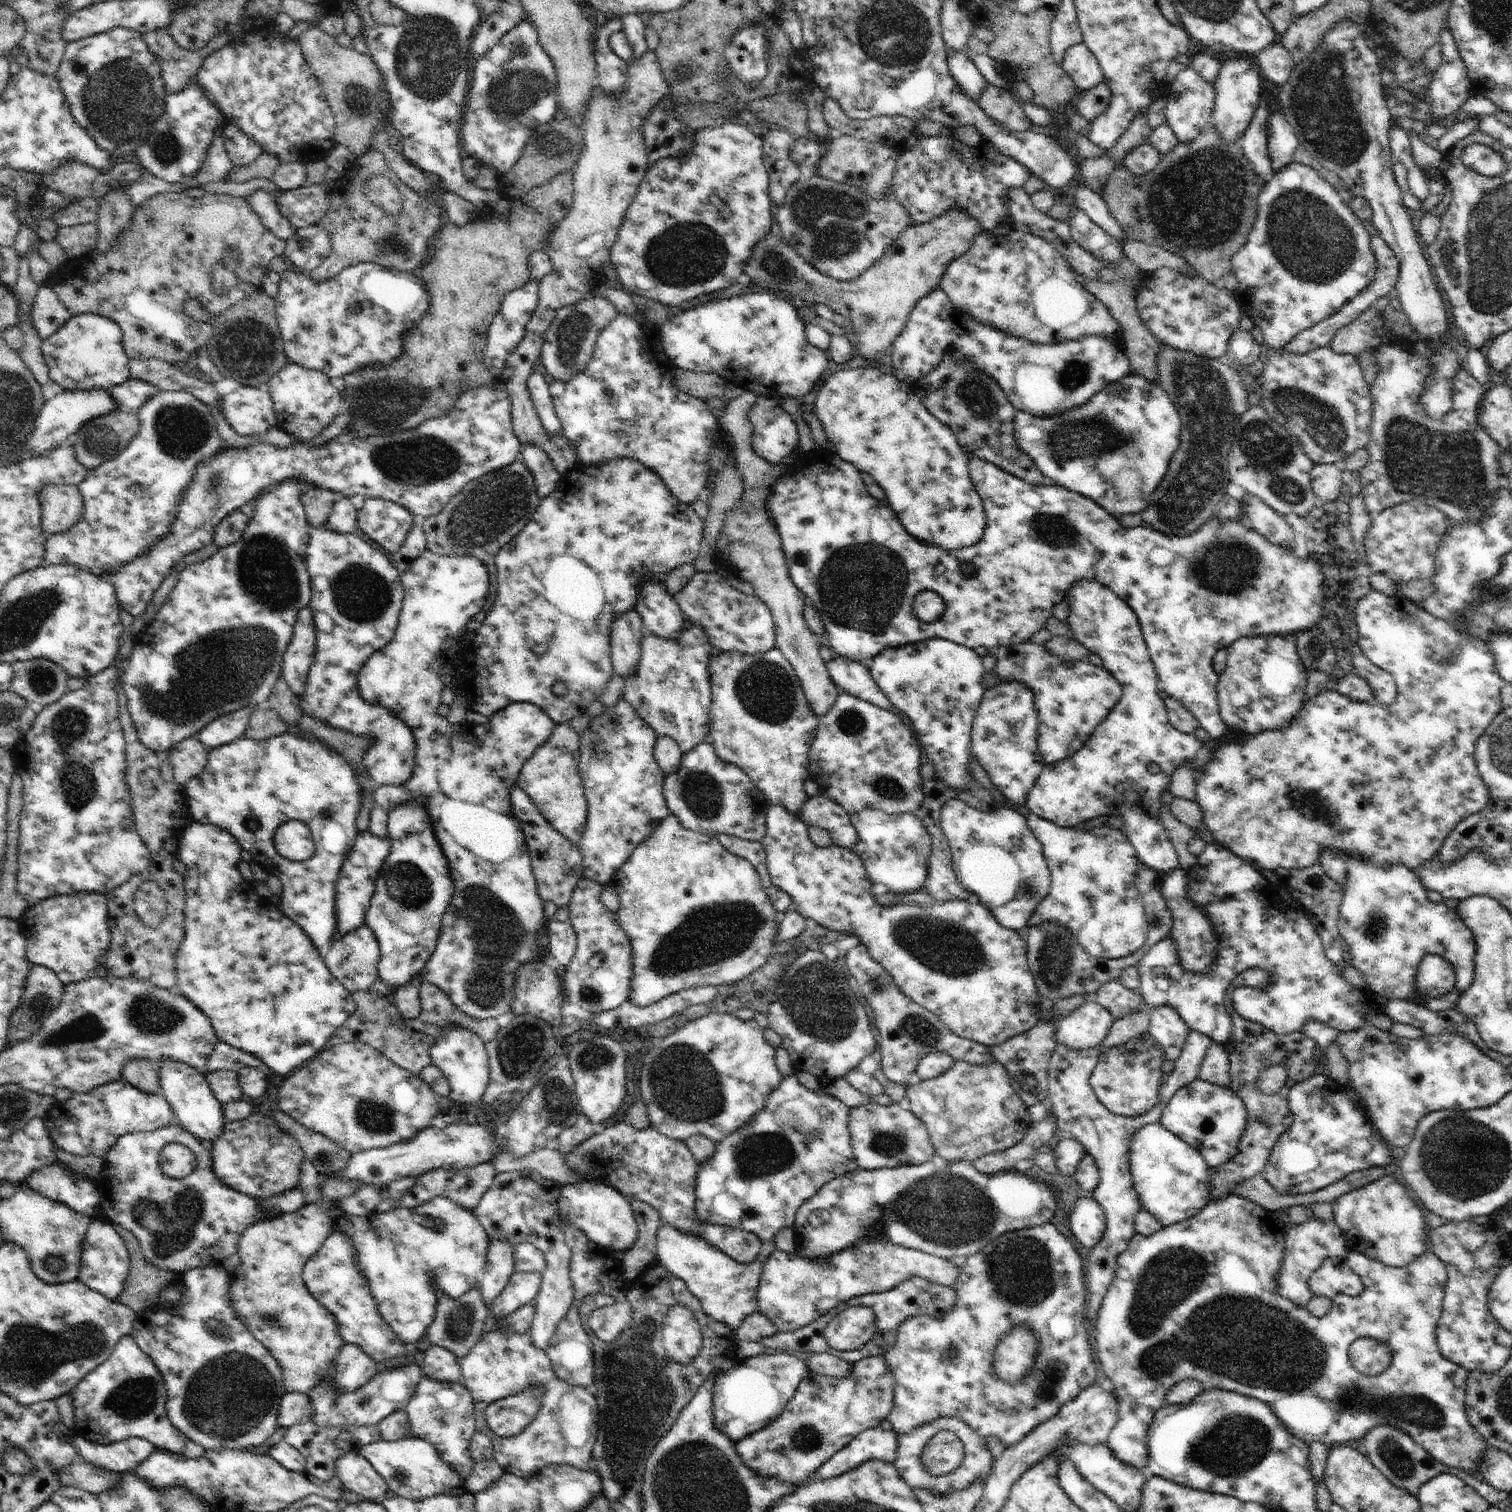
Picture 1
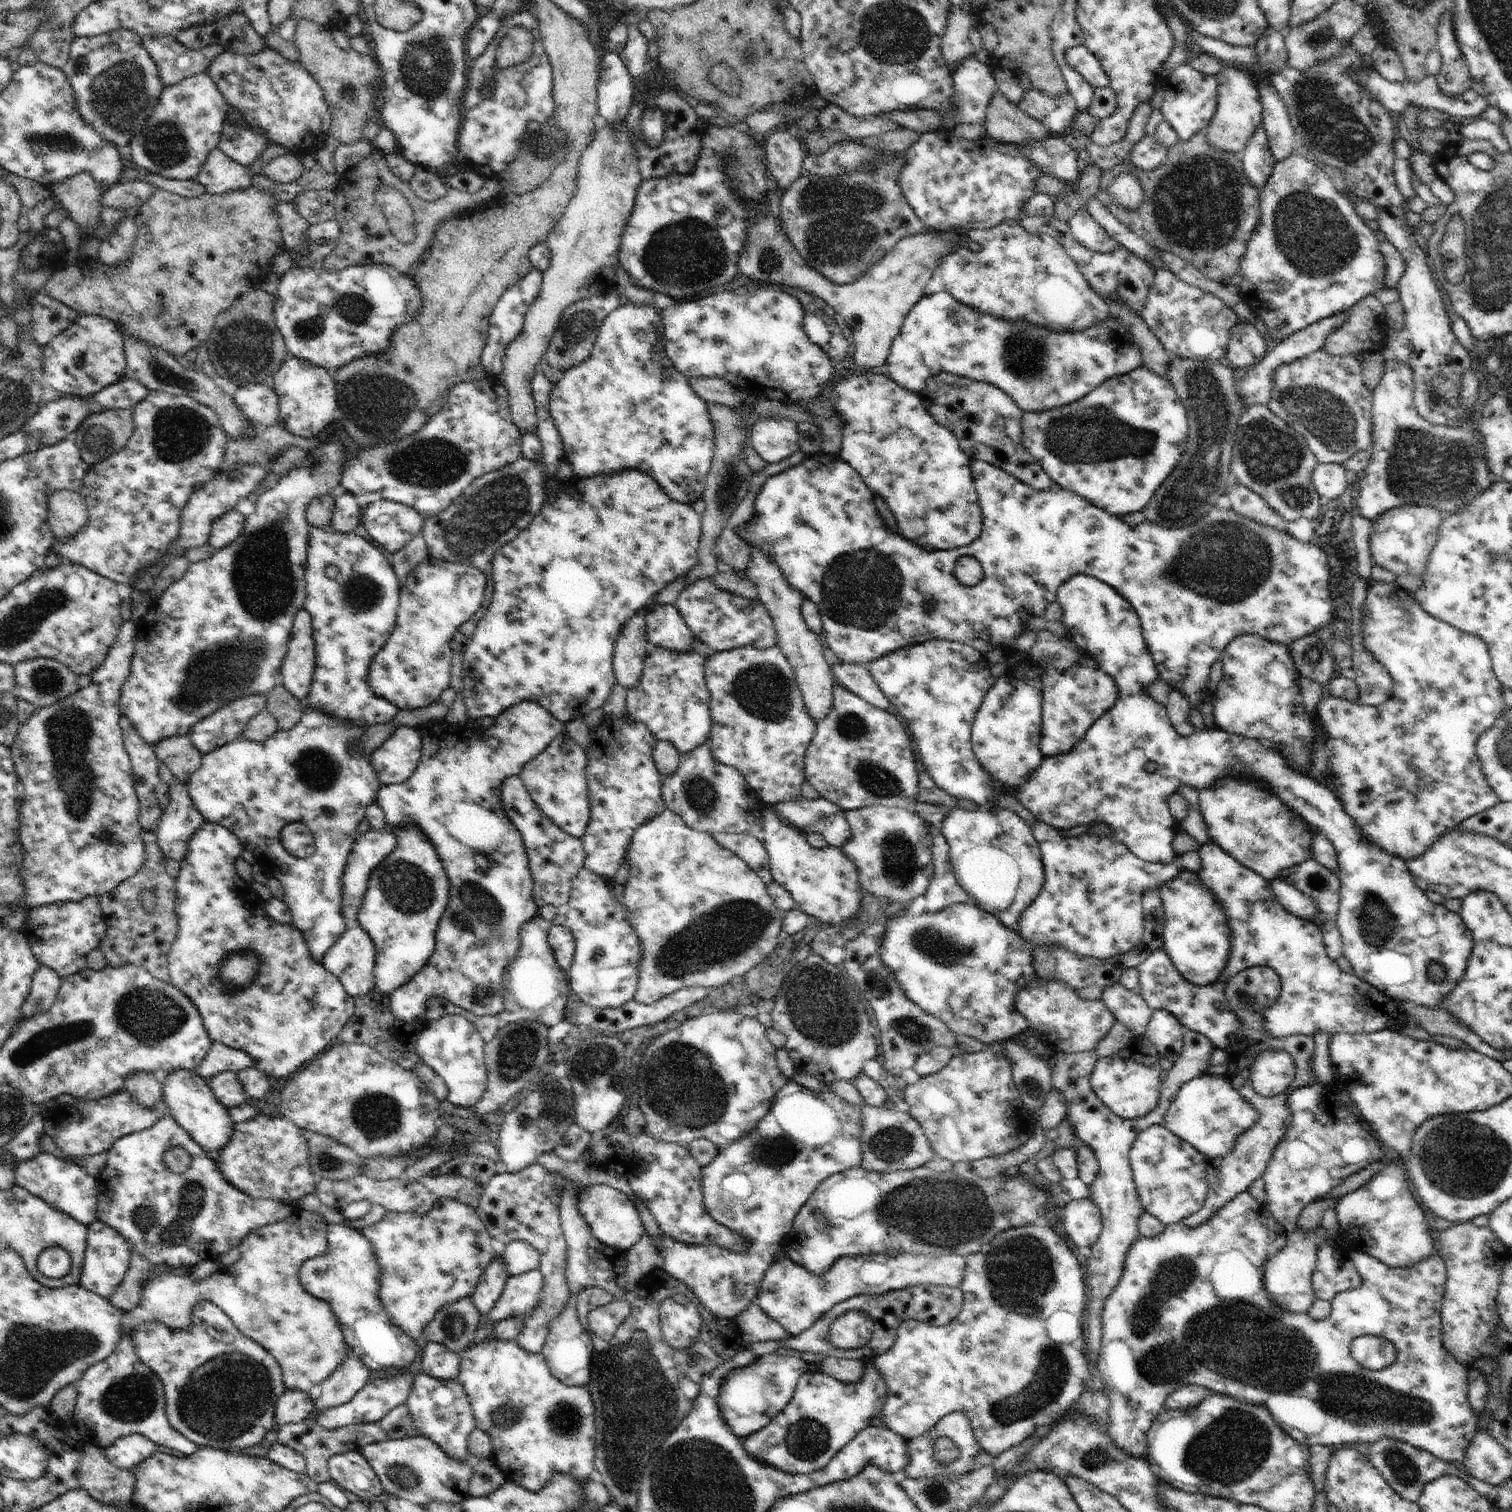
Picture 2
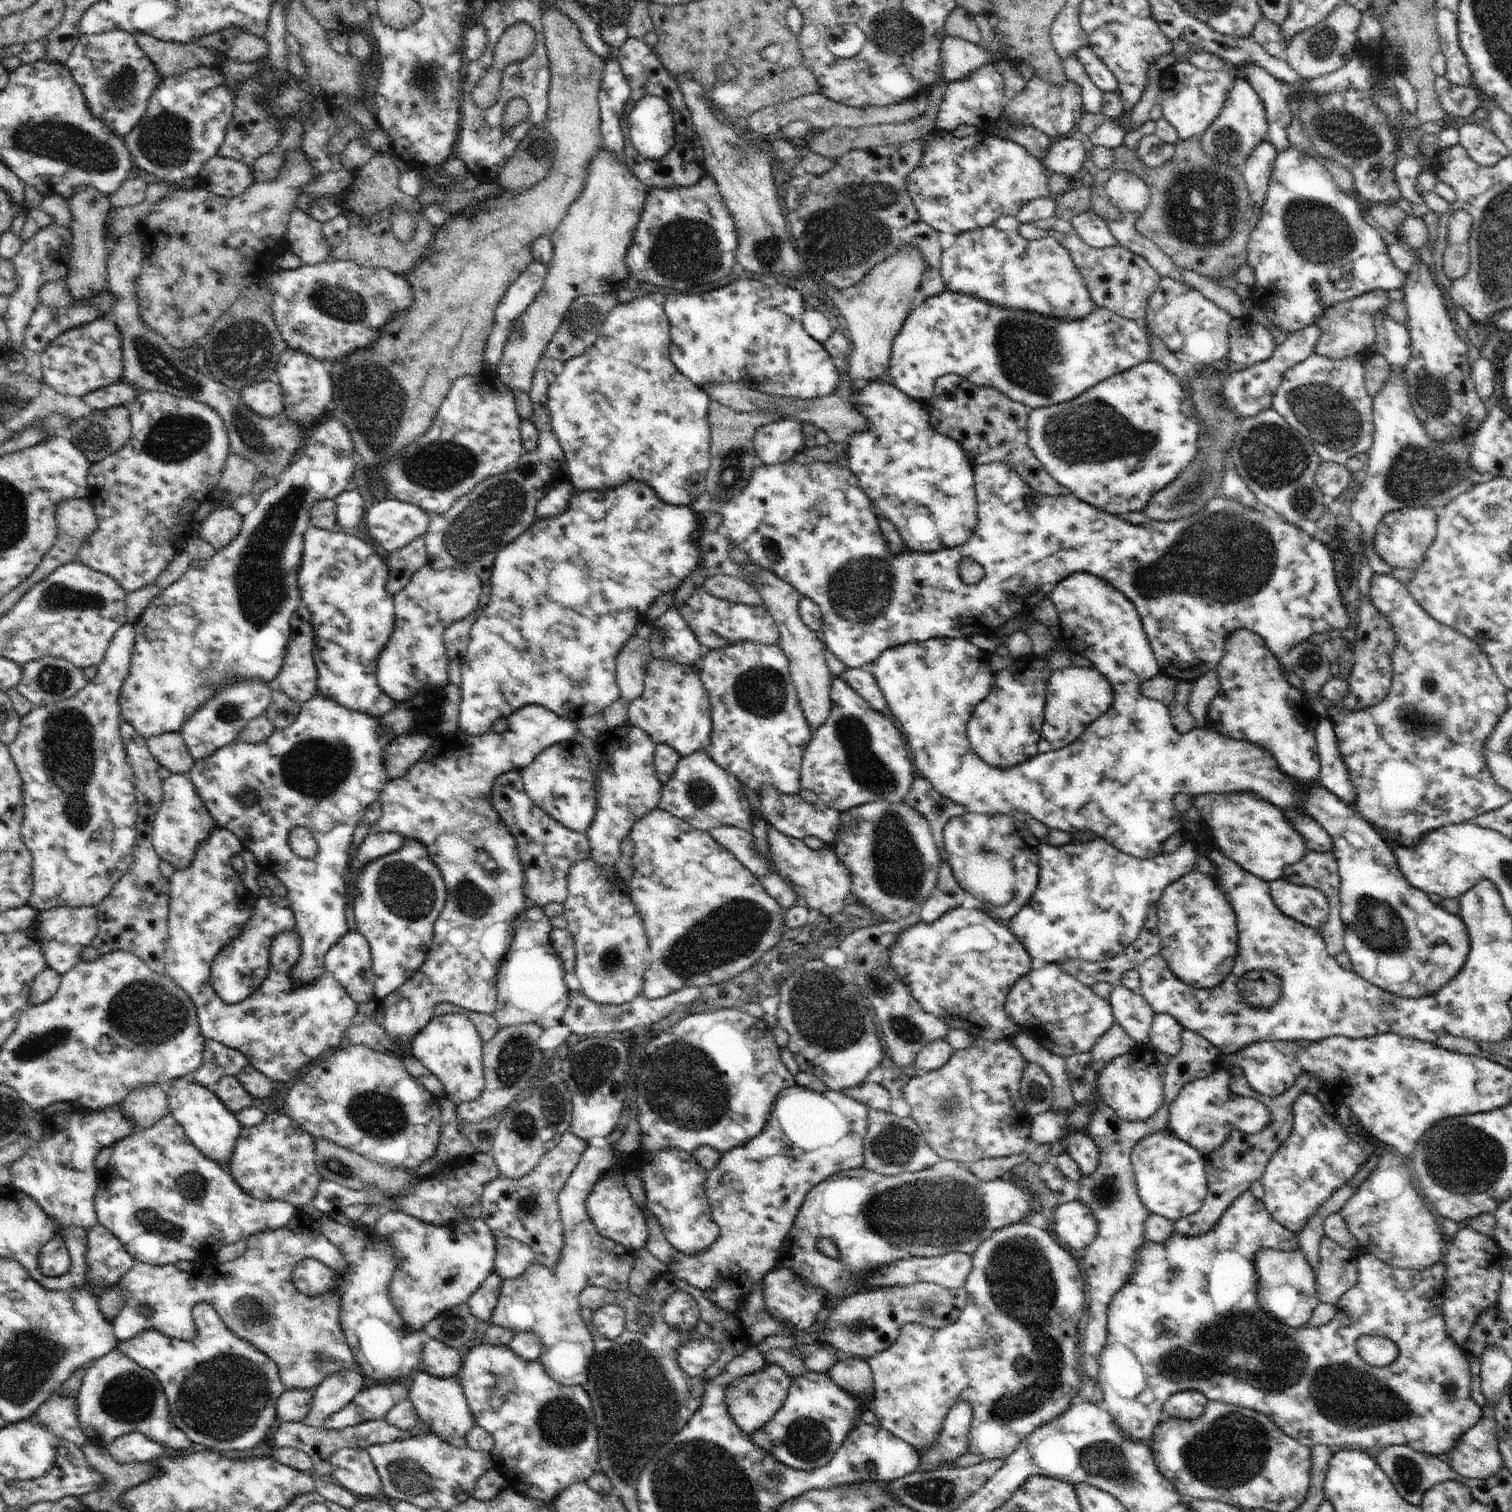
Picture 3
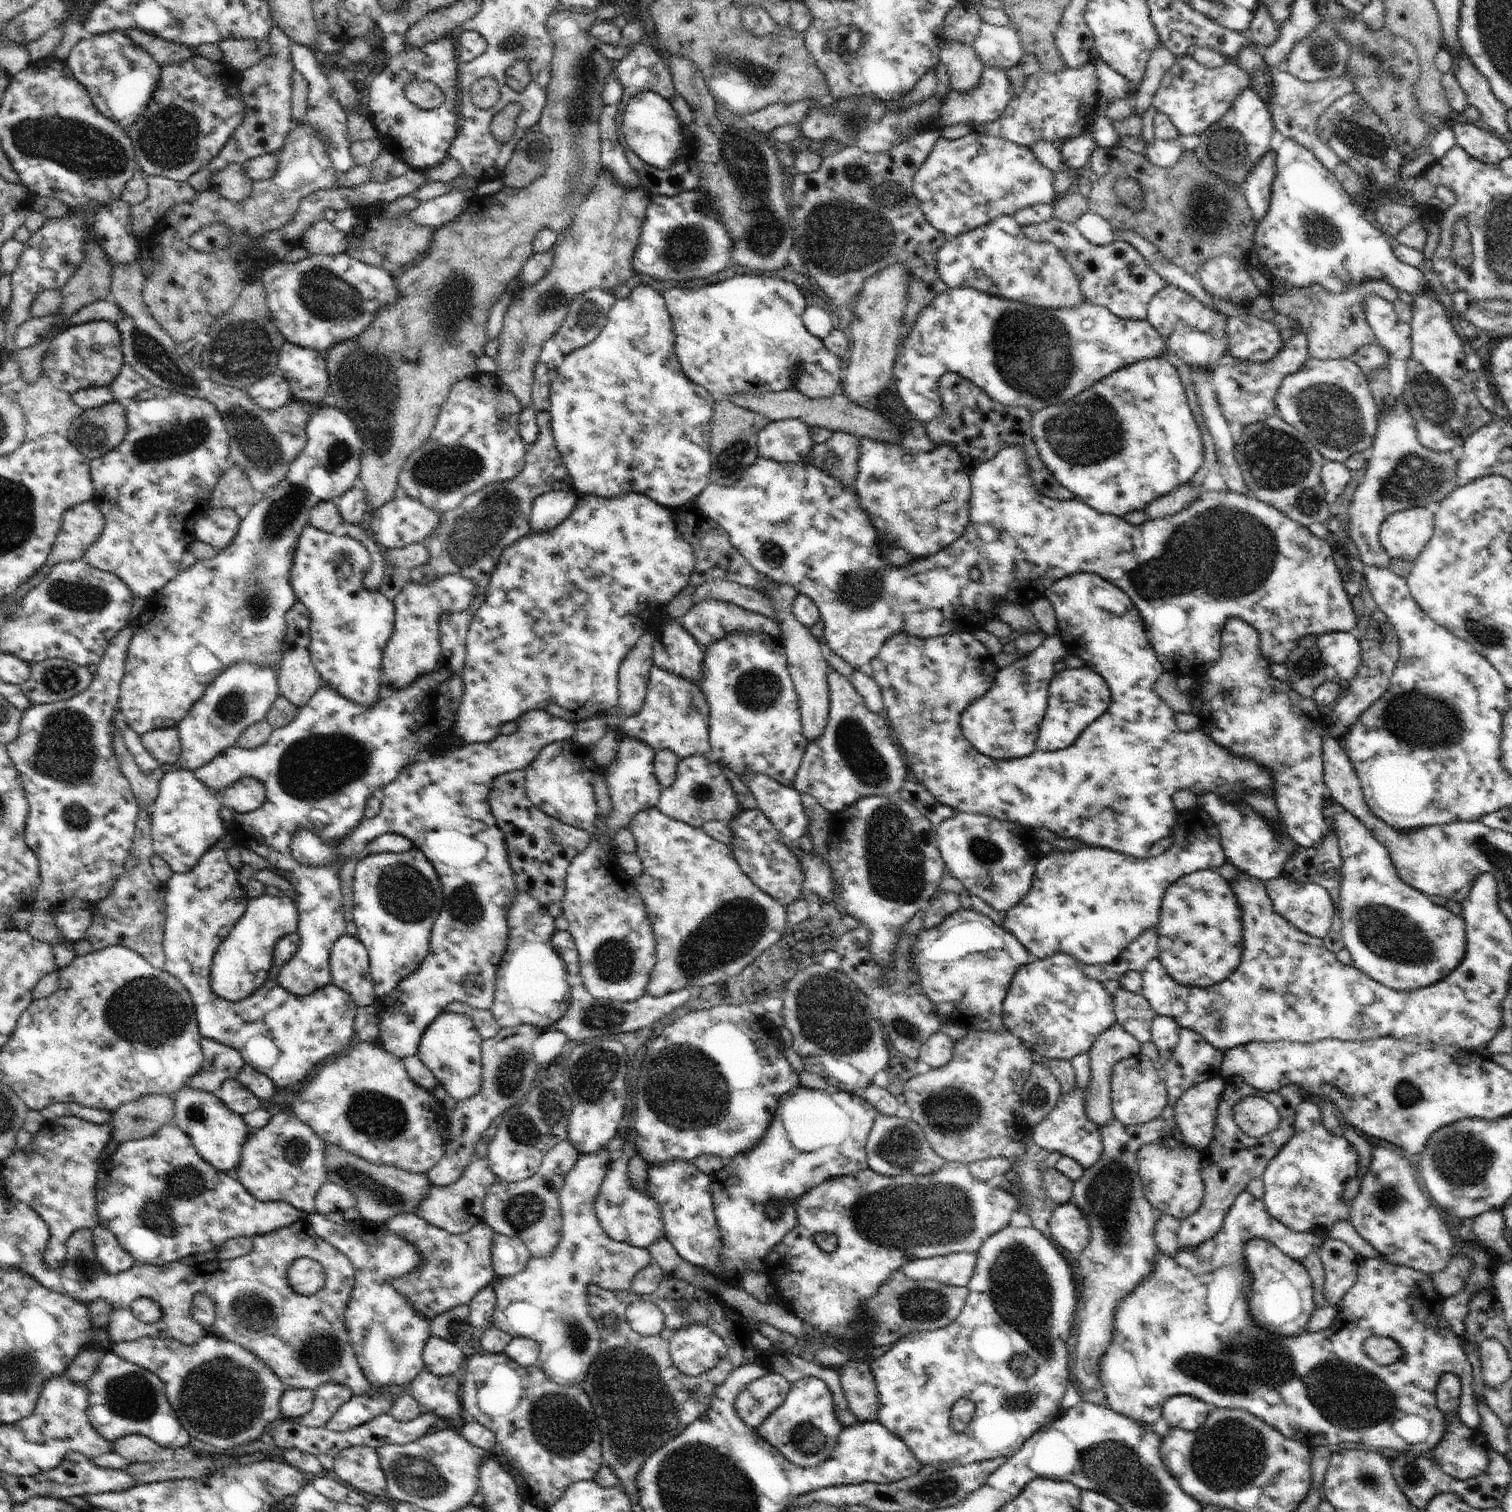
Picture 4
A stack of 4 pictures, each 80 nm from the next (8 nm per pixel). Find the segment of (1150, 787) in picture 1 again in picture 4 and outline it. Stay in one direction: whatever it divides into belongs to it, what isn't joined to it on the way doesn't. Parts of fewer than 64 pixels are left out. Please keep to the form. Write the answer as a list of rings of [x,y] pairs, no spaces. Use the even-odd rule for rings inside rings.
[[[1076,573],[1072,576],[1067,576],[1055,582],[1050,588],[1044,591],[1044,598],[1048,599],[1054,607],[1057,616],[1058,634],[1062,637],[1065,647],[1067,648],[1067,655],[1079,655],[1085,657],[1086,666],[1092,668],[1108,683],[1111,692],[1111,703],[1108,710],[1097,718],[1084,732],[1074,741],[1070,748],[1060,749],[1057,751],[1034,751],[1031,755],[1012,760],[998,760],[990,758],[989,756],[980,754],[973,746],[964,738],[961,731],[960,719],[962,713],[974,702],[977,701],[983,694],[988,692],[988,689],[994,684],[996,673],[999,671],[997,664],[993,660],[990,652],[974,637],[972,633],[954,633],[951,635],[928,637],[921,639],[915,636],[901,633],[891,637],[884,643],[880,652],[869,662],[868,672],[872,678],[880,685],[882,691],[882,698],[887,710],[888,722],[892,726],[892,733],[897,742],[906,750],[906,760],[908,760],[910,774],[914,780],[924,784],[924,786],[940,801],[940,804],[946,805],[950,808],[955,808],[960,813],[981,814],[996,817],[998,820],[1012,821],[1020,823],[1024,828],[1032,829],[1036,827],[1046,827],[1056,836],[1060,838],[1076,838],[1084,840],[1084,844],[1092,844],[1092,846],[1112,848],[1125,855],[1132,855],[1133,857],[1146,858],[1150,848],[1170,836],[1175,829],[1177,823],[1177,816],[1179,812],[1173,805],[1173,796],[1178,791],[1190,791],[1197,796],[1204,793],[1214,793],[1219,797],[1228,798],[1229,795],[1235,795],[1237,798],[1242,798],[1246,792],[1262,792],[1270,798],[1274,798],[1274,786],[1272,786],[1272,776],[1270,772],[1266,772],[1266,768],[1262,764],[1256,764],[1254,760],[1242,758],[1228,750],[1225,746],[1218,744],[1208,736],[1207,732],[1198,728],[1190,732],[1182,732],[1175,723],[1175,712],[1168,707],[1168,705],[1160,699],[1160,697],[1153,692],[1152,685],[1158,677],[1164,672],[1162,664],[1156,658],[1154,647],[1150,644],[1149,634],[1146,630],[1144,621],[1141,619],[1139,610],[1136,605],[1130,600],[1130,597],[1120,590],[1110,580],[1104,580],[1096,573]],[[1331,795],[1321,809],[1331,823],[1331,832],[1337,836],[1342,857],[1338,908],[1343,924],[1343,943],[1351,954],[1352,966],[1395,991],[1415,991],[1444,980],[1462,962],[1466,954],[1467,934],[1464,919],[1452,914],[1446,907],[1432,903],[1423,892],[1406,884],[1400,878],[1388,848],[1376,840],[1373,832]]]

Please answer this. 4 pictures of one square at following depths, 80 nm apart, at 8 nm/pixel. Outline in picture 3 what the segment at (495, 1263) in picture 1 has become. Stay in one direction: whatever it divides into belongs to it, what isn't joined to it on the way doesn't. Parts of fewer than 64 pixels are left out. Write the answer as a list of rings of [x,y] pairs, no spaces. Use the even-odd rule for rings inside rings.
[[[492,1271],[470,1297],[470,1300],[467,1300],[471,1313],[478,1320],[490,1322],[502,1283],[503,1278],[496,1271]]]

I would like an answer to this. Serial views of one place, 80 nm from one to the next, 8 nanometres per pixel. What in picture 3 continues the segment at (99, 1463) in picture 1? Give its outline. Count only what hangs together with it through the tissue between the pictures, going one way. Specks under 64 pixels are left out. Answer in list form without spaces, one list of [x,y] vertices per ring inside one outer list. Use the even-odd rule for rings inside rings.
[[[139,1432],[121,1436],[106,1447],[111,1459],[121,1465],[151,1463],[159,1456],[168,1455],[168,1450],[164,1446]]]

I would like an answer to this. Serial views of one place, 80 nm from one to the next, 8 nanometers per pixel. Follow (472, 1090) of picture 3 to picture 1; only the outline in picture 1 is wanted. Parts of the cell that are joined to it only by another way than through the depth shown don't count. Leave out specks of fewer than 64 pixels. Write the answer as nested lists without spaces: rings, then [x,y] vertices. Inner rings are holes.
[[[448,1025],[432,1039],[432,1044],[429,1055],[433,1064],[449,1080],[451,1086],[449,1097],[453,1101],[466,1104],[480,1101],[486,1092],[490,1072],[485,1042],[482,1042],[470,1029]]]

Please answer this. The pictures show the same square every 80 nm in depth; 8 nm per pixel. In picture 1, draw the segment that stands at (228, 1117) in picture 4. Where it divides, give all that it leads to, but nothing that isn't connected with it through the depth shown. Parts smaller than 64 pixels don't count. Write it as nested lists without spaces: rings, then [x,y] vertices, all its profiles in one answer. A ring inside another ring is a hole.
[[[172,1059],[159,1060],[158,1070],[160,1092],[164,1094],[166,1100],[170,1103],[179,1120],[178,1124],[204,1144],[210,1144],[214,1139],[218,1139],[226,1124],[223,1104],[216,1100],[204,1072],[185,1062]]]

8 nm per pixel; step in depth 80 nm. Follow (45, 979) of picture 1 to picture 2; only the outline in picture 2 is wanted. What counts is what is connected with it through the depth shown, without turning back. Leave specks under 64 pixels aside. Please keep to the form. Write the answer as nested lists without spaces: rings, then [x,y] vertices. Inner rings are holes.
[[[41,966],[32,977],[31,989],[21,1006],[20,1020],[24,1023],[30,1017],[46,1012],[56,1000],[62,979],[52,968]]]

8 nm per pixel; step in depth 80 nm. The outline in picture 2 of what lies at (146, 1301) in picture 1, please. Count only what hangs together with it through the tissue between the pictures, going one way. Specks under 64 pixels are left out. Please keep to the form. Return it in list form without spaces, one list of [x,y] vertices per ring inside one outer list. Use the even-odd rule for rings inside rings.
[[[130,1244],[130,1248],[131,1257],[129,1269],[126,1271],[116,1292],[108,1299],[110,1304],[113,1304],[120,1310],[128,1312],[133,1308],[139,1307],[140,1304],[142,1304],[145,1283],[153,1277],[159,1277],[164,1273],[182,1276],[184,1276],[184,1274],[189,1274],[184,1268],[174,1268],[165,1264],[155,1265],[144,1258],[135,1249],[134,1245]]]

